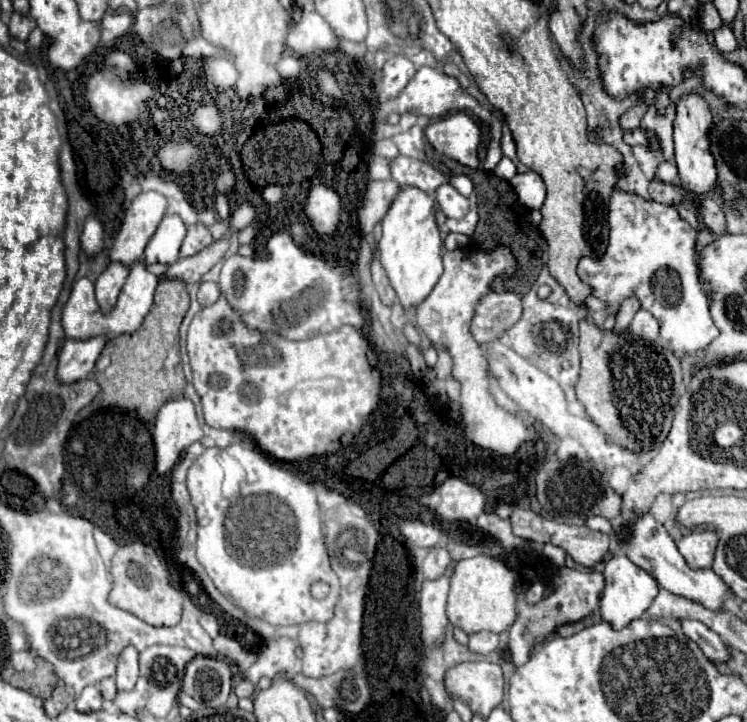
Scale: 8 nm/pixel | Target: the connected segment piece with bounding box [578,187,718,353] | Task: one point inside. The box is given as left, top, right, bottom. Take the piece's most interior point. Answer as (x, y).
(650, 255)

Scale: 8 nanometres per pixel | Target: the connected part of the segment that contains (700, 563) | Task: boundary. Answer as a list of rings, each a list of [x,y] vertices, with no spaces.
[[[694,529],[682,537],[682,541],[678,543],[678,551],[692,569],[710,569],[716,553],[716,543],[716,531]]]

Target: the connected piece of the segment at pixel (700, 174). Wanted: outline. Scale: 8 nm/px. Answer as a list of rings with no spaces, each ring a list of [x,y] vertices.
[[[700,95],[682,97],[680,103],[676,105],[676,125],[674,125],[676,165],[678,165],[678,177],[682,187],[696,197],[708,195],[718,187],[716,161],[710,151],[710,129],[712,129],[712,115],[704,97]]]

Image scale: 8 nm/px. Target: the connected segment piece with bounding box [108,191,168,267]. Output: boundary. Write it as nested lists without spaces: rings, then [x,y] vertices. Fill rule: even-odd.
[[[156,191],[140,193],[124,215],[122,227],[108,251],[108,261],[118,261],[128,267],[140,261],[146,243],[166,215],[166,205],[166,197]]]

